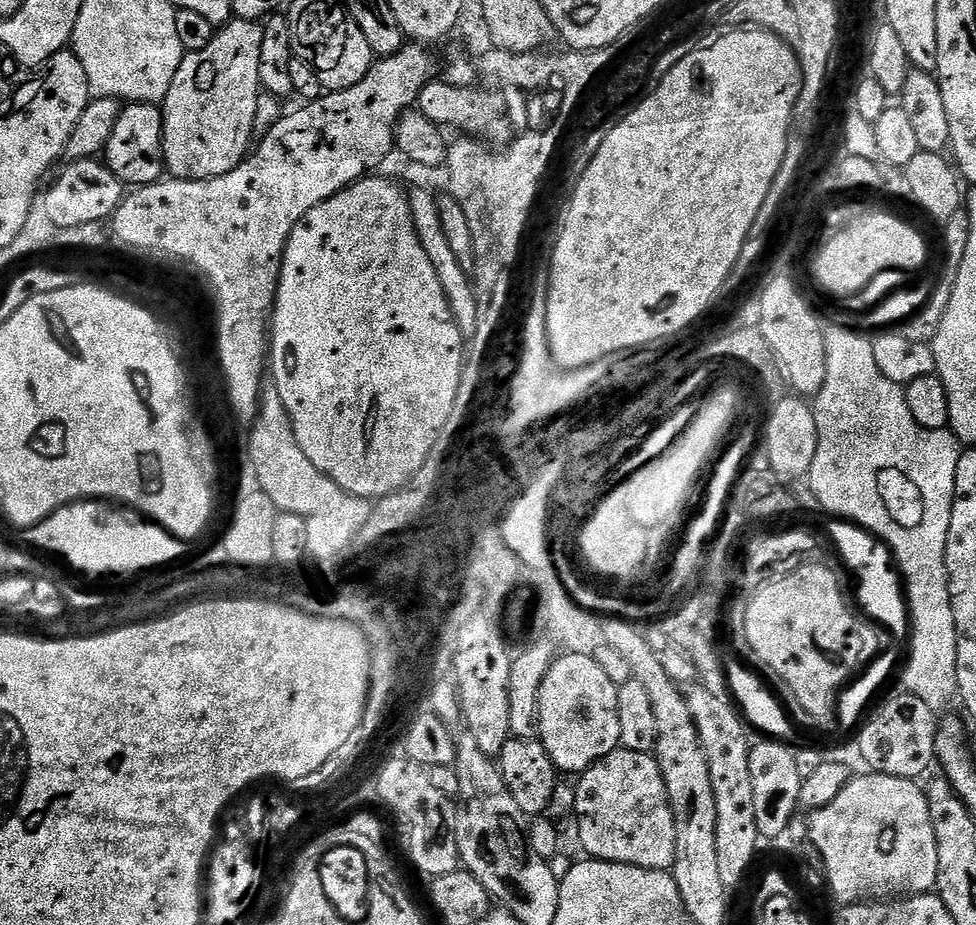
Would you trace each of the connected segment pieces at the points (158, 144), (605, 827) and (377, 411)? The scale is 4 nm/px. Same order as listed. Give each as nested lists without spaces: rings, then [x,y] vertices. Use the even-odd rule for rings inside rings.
[[[128,102],[120,109],[120,117],[114,126],[114,134],[110,134],[108,147],[102,153],[108,169],[125,184],[125,186],[143,186],[154,184],[165,175],[164,163],[164,114],[156,104],[138,104]]]
[[[625,748],[606,754],[585,772],[579,773],[575,781],[576,808],[574,823],[580,831],[580,844],[593,860],[609,864],[627,864],[629,868],[642,868],[649,872],[668,872],[676,857],[676,823],[674,810],[658,766],[652,752],[635,752]]]
[[[372,174],[343,188],[334,194],[334,198],[314,206],[310,214],[306,214],[306,218],[294,226],[284,251],[276,304],[272,307],[270,380],[282,398],[282,406],[286,406],[294,438],[298,438],[298,446],[302,446],[302,454],[306,454],[306,458],[310,458],[310,462],[314,462],[322,474],[338,482],[342,490],[363,500],[376,502],[406,486],[414,478],[414,474],[426,462],[430,448],[434,446],[435,439],[439,437],[439,432],[454,409],[454,396],[458,393],[465,361],[466,338],[460,333],[456,319],[450,312],[442,282],[438,282],[438,274],[434,274],[434,262],[430,262],[430,258],[426,258],[426,250],[422,250],[407,191],[403,192],[392,180],[383,180],[380,174]]]

